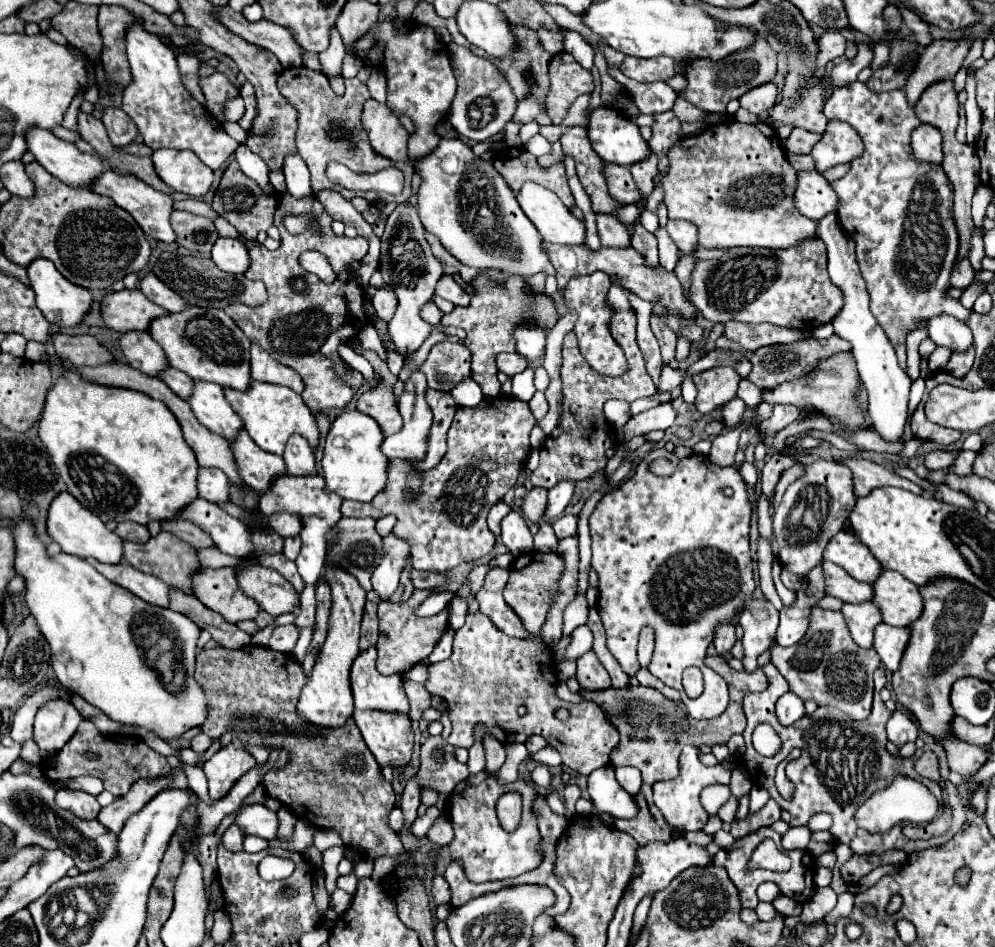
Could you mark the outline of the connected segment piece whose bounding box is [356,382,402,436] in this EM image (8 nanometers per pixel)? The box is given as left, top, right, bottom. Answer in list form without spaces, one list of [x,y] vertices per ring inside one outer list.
[[[378,382],[374,388],[362,392],[358,398],[356,410],[372,416],[380,424],[380,428],[384,430],[386,436],[396,434],[402,428],[402,420],[400,420],[398,408],[396,408],[396,398],[394,398],[392,386],[384,386]]]

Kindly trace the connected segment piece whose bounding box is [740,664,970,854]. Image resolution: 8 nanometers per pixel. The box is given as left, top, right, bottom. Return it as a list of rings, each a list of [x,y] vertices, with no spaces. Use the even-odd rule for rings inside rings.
[[[772,664],[764,666],[764,672],[768,676],[770,686],[760,692],[760,694],[746,694],[742,698],[742,708],[744,714],[748,718],[748,726],[744,730],[744,740],[746,740],[746,754],[740,758],[740,764],[748,770],[748,774],[752,776],[754,784],[760,784],[762,788],[766,788],[770,792],[770,796],[780,804],[782,810],[786,810],[792,820],[790,826],[808,826],[808,820],[818,814],[818,812],[826,812],[832,816],[832,826],[830,826],[830,834],[838,844],[846,844],[850,846],[856,854],[864,854],[864,852],[886,852],[886,850],[904,850],[904,852],[918,852],[924,848],[930,848],[946,843],[954,834],[956,834],[966,821],[969,807],[964,806],[956,785],[948,781],[950,769],[948,768],[946,752],[942,746],[935,743],[934,738],[926,734],[919,728],[919,737],[924,741],[925,745],[922,749],[917,749],[915,754],[910,758],[902,758],[902,756],[892,756],[886,750],[888,742],[884,724],[888,722],[888,718],[892,716],[892,712],[884,706],[884,702],[880,700],[880,690],[887,684],[886,670],[880,666],[874,672],[874,706],[872,706],[872,714],[868,716],[868,720],[852,720],[848,716],[844,716],[842,712],[836,712],[828,706],[820,706],[814,714],[806,714],[802,720],[798,720],[792,726],[782,726],[778,722],[775,714],[776,700],[789,691],[789,685],[780,672],[776,672],[776,668]],[[768,722],[772,724],[772,728],[776,730],[776,734],[782,738],[782,752],[776,754],[774,758],[766,758],[762,754],[758,754],[752,746],[752,732],[758,724]],[[792,748],[800,748],[802,756],[798,762],[794,762],[794,770],[792,770],[792,782],[796,784],[796,792],[794,798],[790,802],[786,802],[776,786],[774,786],[774,774],[778,764],[788,758]],[[932,751],[939,760],[939,772],[941,780],[945,783],[947,791],[947,806],[952,810],[953,826],[943,835],[930,838],[929,840],[910,840],[900,832],[900,826],[888,830],[888,832],[878,832],[878,834],[870,834],[864,832],[862,828],[854,826],[854,810],[864,804],[864,800],[868,800],[868,796],[872,796],[872,792],[878,792],[880,788],[886,788],[888,784],[892,784],[892,776],[908,776],[908,778],[916,779],[922,782],[935,796],[942,800],[942,788],[933,780],[922,778],[914,772],[914,764],[923,752]]]

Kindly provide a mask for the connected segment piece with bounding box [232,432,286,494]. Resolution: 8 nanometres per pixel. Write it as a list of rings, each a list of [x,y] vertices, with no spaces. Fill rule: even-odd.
[[[240,432],[238,440],[232,444],[236,464],[240,468],[240,476],[244,482],[264,494],[268,490],[268,484],[272,484],[272,476],[280,476],[280,472],[286,472],[282,456],[268,454],[262,448],[258,448],[248,432]]]

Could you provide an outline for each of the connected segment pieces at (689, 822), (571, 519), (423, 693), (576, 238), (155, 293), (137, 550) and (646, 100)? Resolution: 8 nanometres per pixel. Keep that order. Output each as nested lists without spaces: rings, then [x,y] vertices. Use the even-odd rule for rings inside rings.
[[[686,746],[680,754],[680,776],[668,782],[656,782],[654,784],[654,804],[658,806],[658,810],[664,814],[666,822],[680,832],[688,832],[688,830],[702,830],[702,826],[708,820],[708,814],[704,812],[702,804],[700,804],[700,792],[702,788],[710,786],[710,784],[730,784],[730,772],[718,764],[718,766],[704,766],[700,762],[700,750],[696,746]]]
[[[564,514],[564,516],[560,516],[560,518],[556,518],[552,522],[552,528],[554,528],[556,535],[564,535],[562,538],[566,538],[566,536],[574,536],[576,534],[576,522],[578,522],[576,516]]]
[[[404,682],[404,690],[410,698],[410,720],[414,720],[414,722],[422,720],[424,710],[428,710],[432,706],[430,692],[422,684],[416,684],[416,682]]]
[[[526,182],[516,198],[518,198],[518,204],[524,210],[524,214],[530,218],[530,222],[536,226],[536,230],[544,236],[544,242],[568,244],[568,246],[580,246],[580,244],[586,242],[586,224],[584,224],[584,220],[578,220],[560,202],[560,198],[552,190],[546,190],[542,186],[534,184],[534,182]]]
[[[152,272],[146,274],[146,278],[140,282],[140,290],[166,312],[182,312],[182,308],[188,306],[188,302],[182,300],[182,296],[176,296],[176,292],[172,292],[166,284],[152,276]]]
[[[162,530],[156,538],[150,538],[144,544],[136,544],[136,542],[124,542],[124,560],[128,564],[132,564],[136,570],[146,572],[146,574],[154,574],[160,576],[162,580],[166,580],[172,588],[176,590],[184,590],[184,594],[192,594],[194,596],[194,588],[192,588],[192,574],[198,572],[200,560],[196,556],[196,548],[182,542],[180,538],[172,536],[170,532]]]
[[[608,66],[608,74],[620,82],[628,92],[632,92],[634,102],[638,104],[642,114],[660,114],[672,110],[678,94],[666,84],[666,82],[652,82],[652,84],[638,84],[630,78],[626,78],[620,70],[614,66]]]

